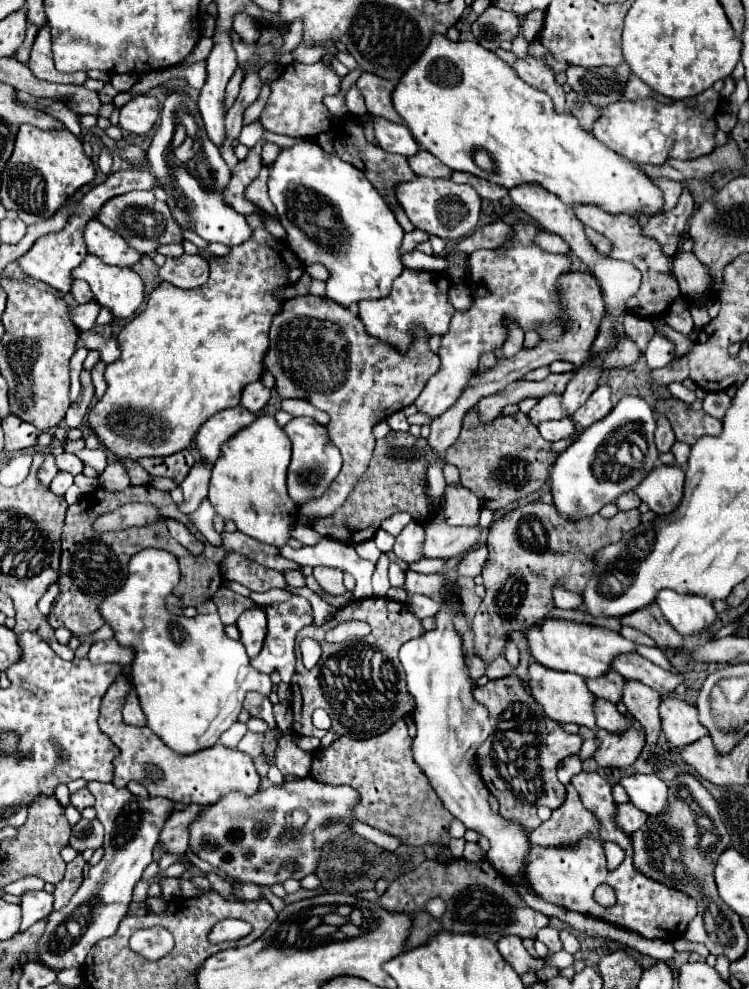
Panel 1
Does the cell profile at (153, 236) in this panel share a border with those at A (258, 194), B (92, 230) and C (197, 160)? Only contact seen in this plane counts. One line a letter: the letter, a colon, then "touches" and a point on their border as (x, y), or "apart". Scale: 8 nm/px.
A: apart
B: touches (120, 235)
C: touches (172, 214)

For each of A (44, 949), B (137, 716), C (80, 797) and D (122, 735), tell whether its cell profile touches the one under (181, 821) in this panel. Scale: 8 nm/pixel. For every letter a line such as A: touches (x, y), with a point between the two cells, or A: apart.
A: touches (163, 825)
B: apart
C: apart
D: touches (195, 803)

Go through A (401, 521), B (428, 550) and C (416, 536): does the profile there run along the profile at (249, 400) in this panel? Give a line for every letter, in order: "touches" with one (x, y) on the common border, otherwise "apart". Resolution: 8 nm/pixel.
A: apart
B: apart
C: apart

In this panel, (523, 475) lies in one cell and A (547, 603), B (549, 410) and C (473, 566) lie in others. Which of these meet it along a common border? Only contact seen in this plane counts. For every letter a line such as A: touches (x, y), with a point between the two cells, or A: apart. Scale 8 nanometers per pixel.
A: touches (515, 504)
B: touches (530, 420)
C: apart

